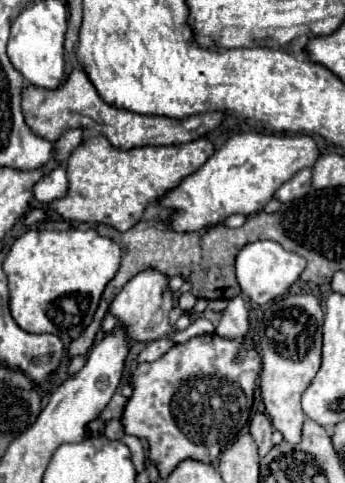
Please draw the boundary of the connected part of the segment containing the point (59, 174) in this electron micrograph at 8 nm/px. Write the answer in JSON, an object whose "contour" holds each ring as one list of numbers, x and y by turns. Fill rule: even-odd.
{"contour":[[57,164,51,172,43,174,43,178,33,186,33,194,39,202,47,204,55,198,61,198,67,194,67,176,65,176,65,166]]}

